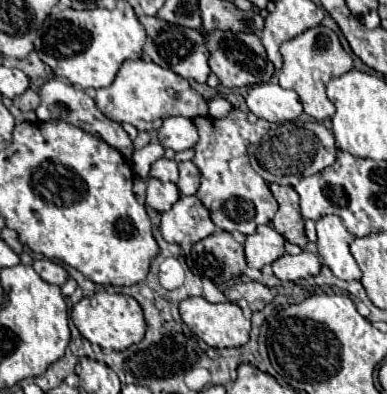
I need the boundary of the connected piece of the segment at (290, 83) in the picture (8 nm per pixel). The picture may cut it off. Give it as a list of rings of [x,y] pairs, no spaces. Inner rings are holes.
[[[323,25],[311,27],[307,31],[303,31],[301,35],[283,43],[281,55],[283,55],[283,69],[279,73],[281,87],[297,91],[307,115],[311,115],[319,121],[333,117],[335,105],[329,101],[329,97],[325,93],[325,85],[329,79],[339,77],[339,75],[347,73],[349,69],[353,69],[353,59],[341,47],[341,41],[335,35],[335,31],[331,31],[329,27],[323,27]]]

